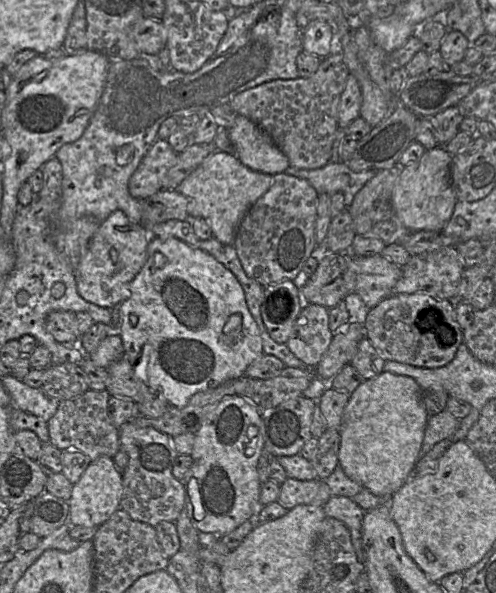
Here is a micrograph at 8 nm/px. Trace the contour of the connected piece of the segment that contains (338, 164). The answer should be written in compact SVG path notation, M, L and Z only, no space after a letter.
M338 159L317 169L289 166L284 172L307 180L318 194L342 193L346 208L352 204L356 193L377 173L375 170L354 172Z

